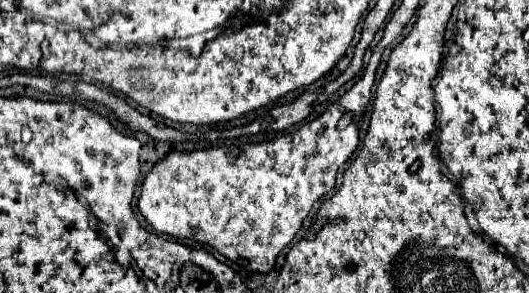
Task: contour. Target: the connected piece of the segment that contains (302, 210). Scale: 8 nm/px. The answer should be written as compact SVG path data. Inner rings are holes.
M333 106L329 112L333 114L319 116L317 120L303 124L299 130L283 134L275 140L246 143L241 147L233 145L193 152L171 152L147 172L137 202L139 212L155 228L155 232L207 244L225 258L243 264L251 273L271 272L279 252L295 238L311 206L335 186L339 166L347 162L359 144L359 128L347 126L345 130L335 130L339 108Z

